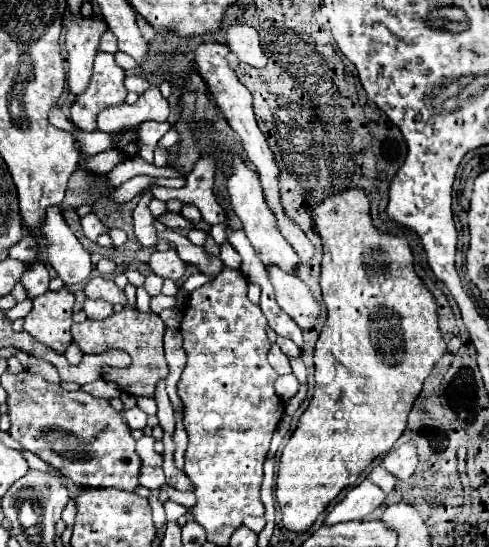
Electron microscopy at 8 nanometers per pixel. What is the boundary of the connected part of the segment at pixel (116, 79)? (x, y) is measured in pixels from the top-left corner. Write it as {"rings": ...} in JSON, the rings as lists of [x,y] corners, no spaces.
{"rings":[[[98,53],[88,89],[80,93],[70,107],[72,123],[84,131],[94,131],[96,115],[106,107],[124,103],[126,93],[124,69],[116,65],[114,55]]]}

